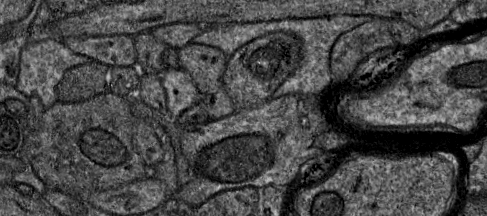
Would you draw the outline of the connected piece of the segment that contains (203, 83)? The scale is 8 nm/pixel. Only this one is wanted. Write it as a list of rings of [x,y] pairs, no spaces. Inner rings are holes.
[[[189,43],[178,50],[180,68],[192,77],[200,95],[215,92],[222,86],[228,56],[219,48]]]

